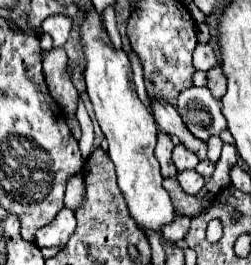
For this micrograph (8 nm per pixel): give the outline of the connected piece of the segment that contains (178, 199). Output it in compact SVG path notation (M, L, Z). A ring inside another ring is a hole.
M165 178L163 180L163 188L169 192L177 216L195 218L195 216L203 214L211 206L211 202L213 202L213 196L211 194L205 194L203 198L195 198L195 196L185 194L175 178Z

